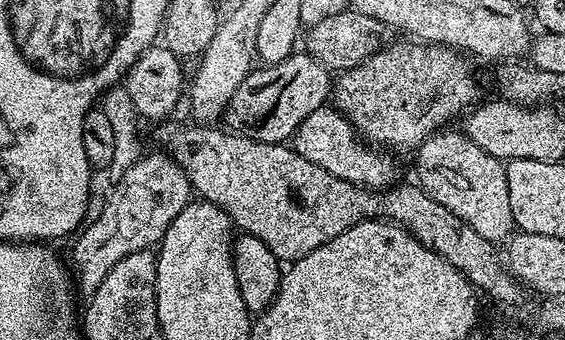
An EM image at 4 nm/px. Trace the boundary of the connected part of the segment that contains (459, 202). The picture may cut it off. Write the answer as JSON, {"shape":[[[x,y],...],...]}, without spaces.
{"shape":[[[448,131],[431,134],[417,147],[415,156],[419,185],[434,200],[444,202],[454,212],[468,218],[480,236],[492,243],[499,243],[516,228],[511,197],[508,196],[505,163],[473,144],[465,133]]]}

